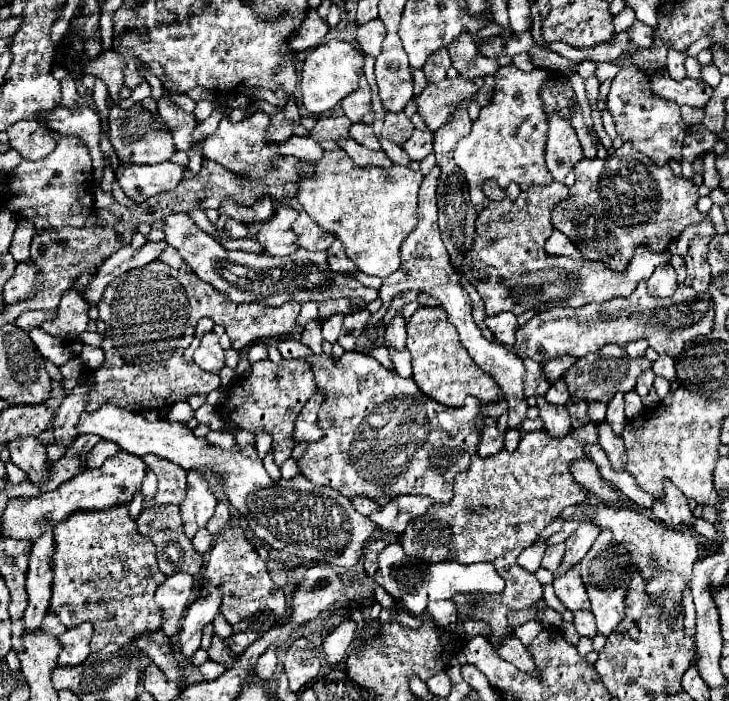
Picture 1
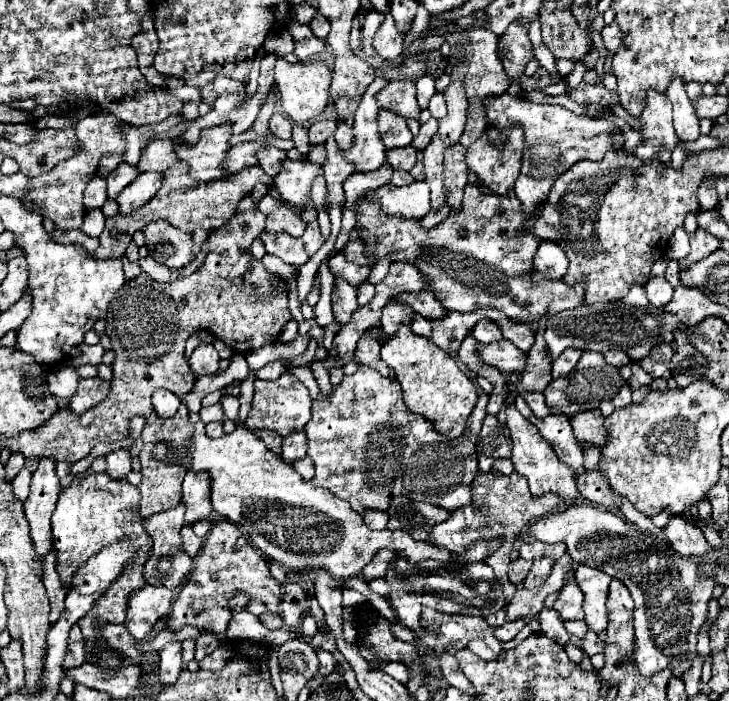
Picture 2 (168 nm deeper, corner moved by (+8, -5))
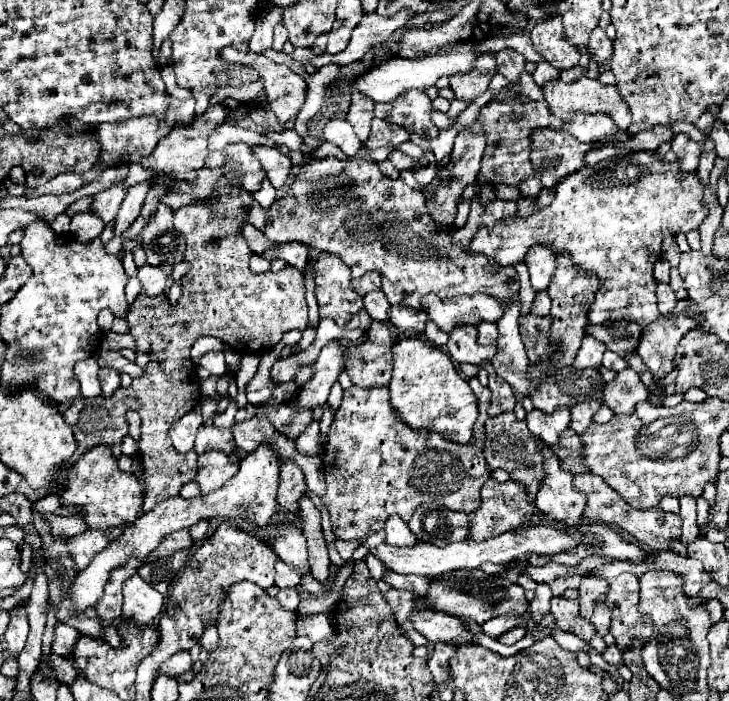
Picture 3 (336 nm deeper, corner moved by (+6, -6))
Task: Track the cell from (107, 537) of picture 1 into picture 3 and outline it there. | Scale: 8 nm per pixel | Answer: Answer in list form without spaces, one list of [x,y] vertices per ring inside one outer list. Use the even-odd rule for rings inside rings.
[[[97,445],[85,451],[79,461],[69,469],[67,489],[61,495],[65,505],[83,507],[81,515],[87,519],[91,529],[109,529],[123,523],[131,523],[141,515],[141,481],[133,473],[125,473],[117,467],[117,457],[107,451],[107,445]]]

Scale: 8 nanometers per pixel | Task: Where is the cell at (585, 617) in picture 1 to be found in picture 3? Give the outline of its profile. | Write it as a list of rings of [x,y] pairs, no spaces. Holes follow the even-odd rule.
[[[615,645],[607,647],[607,651],[603,653],[603,659],[605,659],[607,663],[615,665],[615,667],[621,667],[621,665],[625,665],[625,661],[623,661],[623,655],[621,655],[621,651],[619,651]]]

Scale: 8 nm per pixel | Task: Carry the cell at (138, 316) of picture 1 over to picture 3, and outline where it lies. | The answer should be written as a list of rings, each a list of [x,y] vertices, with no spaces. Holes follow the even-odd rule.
[[[221,179],[217,191],[205,201],[185,205],[175,215],[175,229],[185,237],[185,261],[189,261],[187,273],[181,277],[183,293],[177,307],[169,305],[167,295],[149,297],[141,293],[127,311],[131,335],[137,339],[137,351],[151,351],[151,363],[145,367],[145,375],[133,379],[131,387],[119,387],[111,397],[95,397],[93,403],[73,401],[65,411],[67,425],[73,427],[77,439],[77,451],[69,459],[73,465],[79,455],[95,445],[107,445],[115,457],[121,455],[121,441],[127,435],[127,409],[135,409],[141,415],[141,445],[139,457],[143,477],[149,491],[143,503],[143,511],[153,509],[157,503],[179,495],[185,483],[191,483],[197,475],[197,455],[191,451],[179,455],[169,439],[169,427],[181,419],[181,415],[193,411],[201,401],[201,381],[191,361],[191,347],[199,337],[215,337],[235,349],[239,355],[263,355],[271,351],[287,331],[307,329],[307,303],[305,303],[305,275],[295,267],[285,267],[277,273],[251,273],[251,251],[239,233],[245,213],[249,211],[253,197],[239,187],[231,187]]]

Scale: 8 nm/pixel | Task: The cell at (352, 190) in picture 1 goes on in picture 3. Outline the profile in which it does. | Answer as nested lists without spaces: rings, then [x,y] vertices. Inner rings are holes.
[[[253,145],[251,147],[253,155],[257,157],[257,161],[261,163],[261,169],[265,171],[265,177],[273,183],[275,189],[281,189],[283,183],[289,177],[291,171],[291,161],[287,155],[283,155],[281,151],[277,151],[275,147],[261,147],[261,145]]]

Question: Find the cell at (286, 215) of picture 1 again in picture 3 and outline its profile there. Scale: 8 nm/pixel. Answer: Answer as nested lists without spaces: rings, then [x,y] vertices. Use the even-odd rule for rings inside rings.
[[[311,157],[311,159],[303,165],[303,193],[301,193],[301,199],[297,199],[297,197],[285,197],[285,199],[275,201],[269,209],[263,209],[263,207],[255,201],[255,203],[249,207],[247,221],[249,221],[255,229],[259,229],[259,231],[261,231],[269,241],[273,241],[273,243],[291,243],[291,241],[297,241],[297,243],[303,243],[303,245],[307,245],[307,247],[313,247],[313,249],[319,249],[319,251],[329,251],[329,253],[341,257],[347,265],[353,267],[353,277],[355,277],[355,279],[363,277],[367,271],[377,271],[377,273],[381,273],[381,275],[383,275],[383,285],[385,285],[385,295],[387,295],[387,299],[389,299],[391,305],[403,305],[403,307],[409,307],[409,309],[423,309],[423,307],[421,307],[421,299],[423,299],[425,295],[429,295],[429,293],[435,293],[435,295],[441,297],[441,299],[451,299],[451,297],[457,297],[457,295],[473,295],[473,293],[477,293],[477,291],[483,291],[483,293],[493,295],[493,297],[497,297],[497,299],[501,299],[501,301],[513,299],[513,305],[505,309],[505,315],[503,315],[503,319],[501,319],[499,325],[497,325],[497,327],[499,327],[499,335],[503,337],[505,331],[509,331],[509,335],[511,335],[511,329],[513,329],[513,331],[517,329],[517,317],[519,317],[519,309],[521,309],[517,271],[515,271],[515,267],[505,267],[505,269],[503,269],[503,267],[499,267],[493,259],[489,259],[489,257],[485,257],[485,255],[469,255],[467,247],[469,247],[469,243],[471,243],[473,233],[475,233],[479,227],[487,227],[487,229],[489,229],[489,227],[493,227],[497,221],[501,221],[503,217],[515,217],[515,213],[517,213],[515,201],[501,201],[501,199],[495,199],[495,201],[491,201],[487,207],[483,207],[477,199],[473,199],[473,207],[471,207],[467,225],[465,225],[463,229],[457,229],[457,227],[445,229],[445,227],[441,227],[439,223],[435,223],[435,221],[429,217],[427,207],[425,207],[425,197],[423,197],[423,193],[419,193],[417,189],[407,187],[401,179],[383,177],[381,171],[379,171],[379,165],[377,165],[375,161],[363,161],[363,159],[339,161],[339,159],[335,159],[335,157],[325,157],[325,159],[313,159],[313,157]]]

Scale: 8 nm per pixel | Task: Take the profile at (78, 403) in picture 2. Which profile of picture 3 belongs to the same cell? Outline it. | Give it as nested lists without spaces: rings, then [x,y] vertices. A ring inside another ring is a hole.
[[[103,367],[99,371],[99,379],[101,379],[101,389],[103,389],[103,397],[109,397],[113,395],[113,391],[119,387],[119,377],[121,373],[117,369],[111,369],[111,367]]]

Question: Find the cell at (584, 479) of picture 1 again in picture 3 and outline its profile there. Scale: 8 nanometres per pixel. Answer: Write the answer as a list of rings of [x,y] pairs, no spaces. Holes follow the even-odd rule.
[[[565,407],[553,411],[553,415],[543,413],[539,409],[533,409],[525,417],[529,431],[535,437],[543,439],[547,445],[559,443],[559,435],[569,427],[569,419],[571,419],[571,415],[569,415],[569,409],[565,409]]]

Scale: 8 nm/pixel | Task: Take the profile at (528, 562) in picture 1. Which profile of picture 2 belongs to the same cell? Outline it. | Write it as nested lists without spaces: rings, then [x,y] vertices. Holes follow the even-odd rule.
[[[523,558],[511,560],[511,564],[509,564],[509,580],[519,584],[525,578],[525,574],[529,572],[529,568],[531,568],[529,560],[523,560]]]

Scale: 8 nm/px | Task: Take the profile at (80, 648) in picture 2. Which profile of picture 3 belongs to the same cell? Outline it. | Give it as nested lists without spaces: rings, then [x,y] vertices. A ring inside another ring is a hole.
[[[57,623],[51,649],[53,649],[53,653],[57,653],[61,657],[69,657],[71,651],[73,651],[73,645],[77,643],[77,639],[79,639],[79,633],[73,627],[69,627],[65,623]]]

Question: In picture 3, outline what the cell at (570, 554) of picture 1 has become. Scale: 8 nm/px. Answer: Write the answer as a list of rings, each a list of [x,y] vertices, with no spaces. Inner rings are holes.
[[[499,615],[499,617],[495,617],[495,619],[489,619],[489,623],[483,623],[481,629],[483,629],[483,633],[489,635],[489,637],[499,637],[499,635],[503,635],[505,631],[517,627],[521,619],[523,619],[523,617],[519,617],[519,615]]]

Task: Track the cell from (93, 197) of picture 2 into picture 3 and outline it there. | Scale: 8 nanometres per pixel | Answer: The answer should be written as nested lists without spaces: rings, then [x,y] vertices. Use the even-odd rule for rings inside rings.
[[[91,211],[77,213],[71,223],[71,233],[79,243],[89,243],[89,239],[97,239],[103,231],[105,223]]]

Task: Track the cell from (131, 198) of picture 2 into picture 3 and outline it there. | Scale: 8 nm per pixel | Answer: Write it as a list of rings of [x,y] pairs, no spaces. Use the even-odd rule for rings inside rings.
[[[137,183],[129,187],[121,203],[121,211],[117,213],[117,219],[115,219],[115,235],[121,235],[123,231],[127,231],[133,219],[137,219],[137,215],[141,213],[143,201],[147,197],[147,191],[149,191],[149,183]]]

